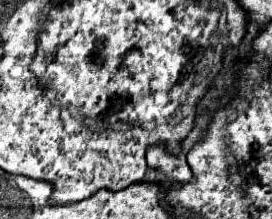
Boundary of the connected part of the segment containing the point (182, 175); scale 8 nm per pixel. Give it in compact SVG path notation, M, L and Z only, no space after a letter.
M162 146L148 148L146 160L148 160L148 166L152 170L156 170L158 174L170 178L172 182L182 182L184 184L184 182L190 182L190 178L192 178L192 170L190 170L186 158L172 156Z

